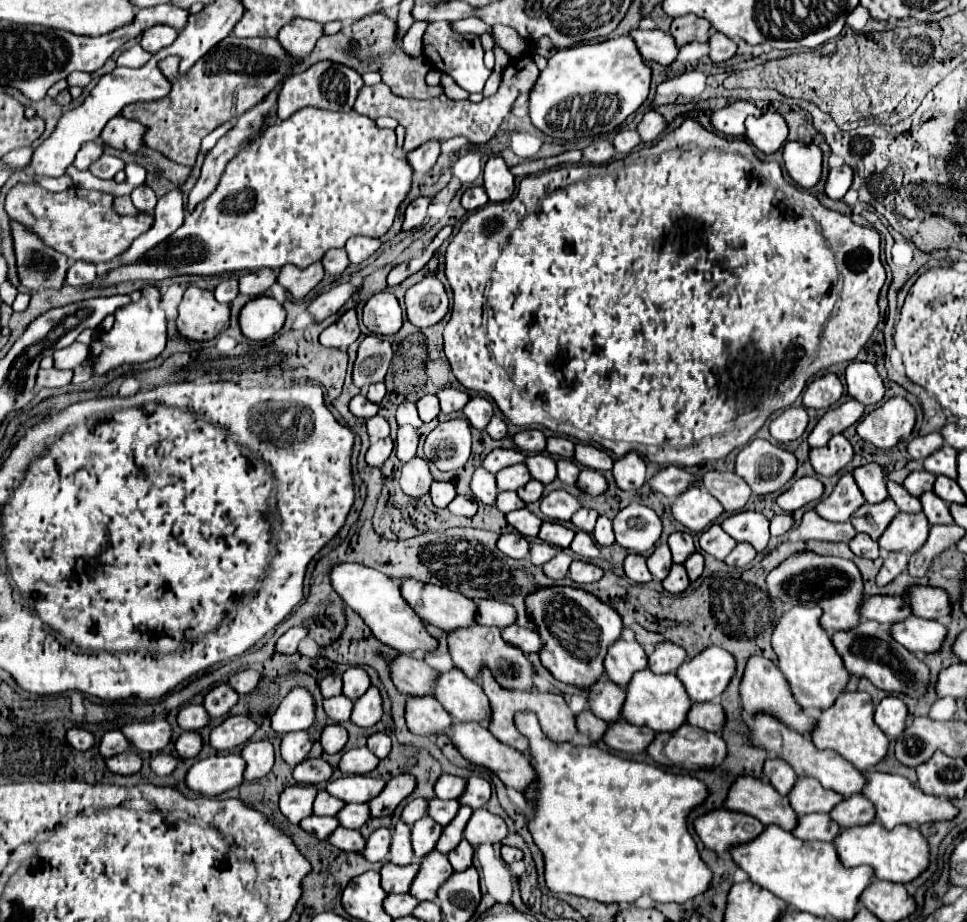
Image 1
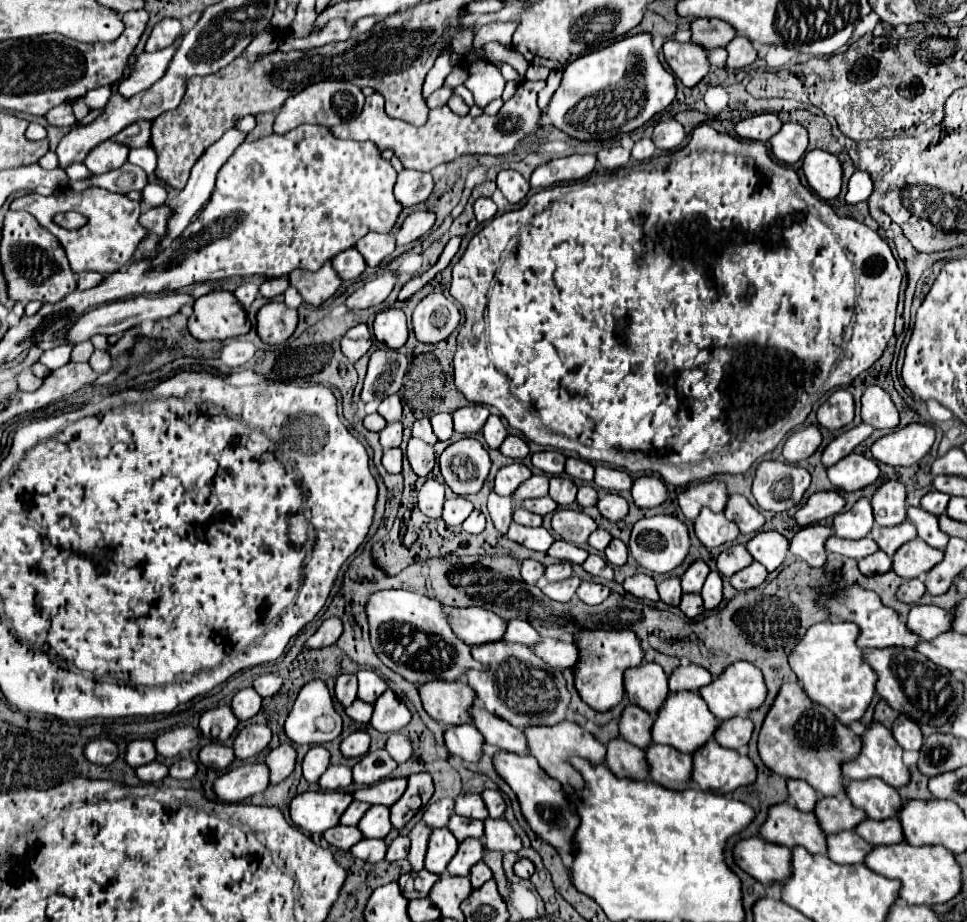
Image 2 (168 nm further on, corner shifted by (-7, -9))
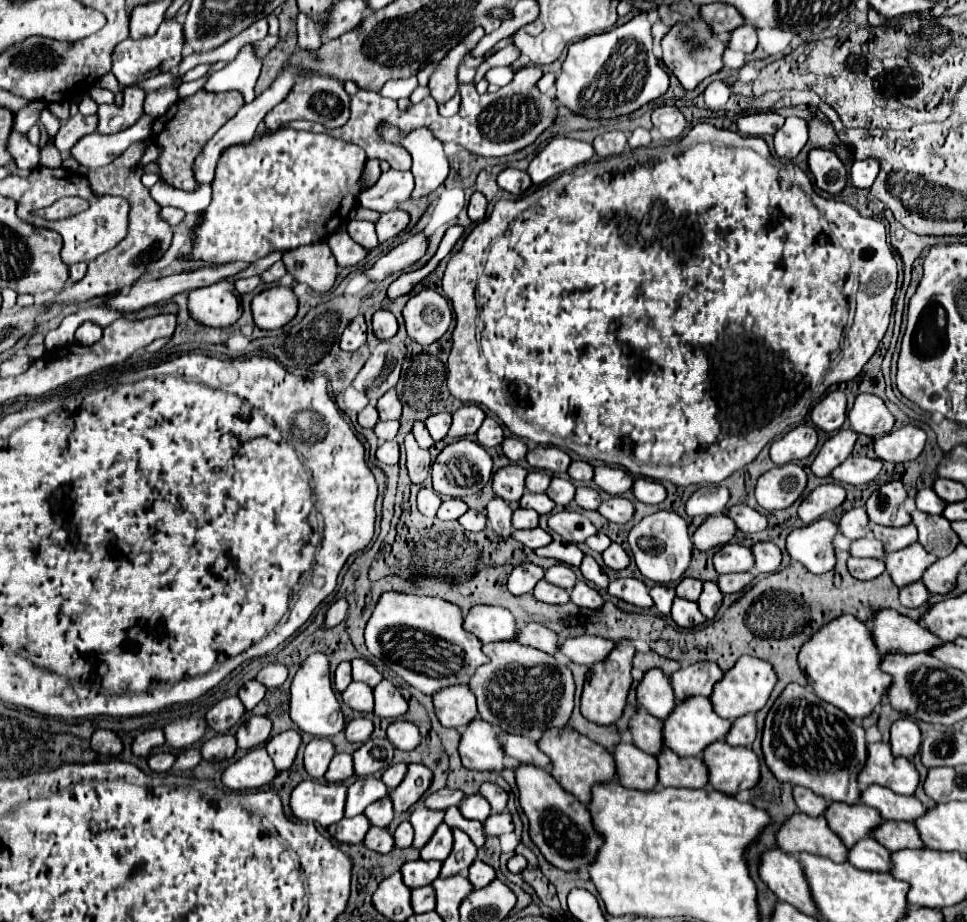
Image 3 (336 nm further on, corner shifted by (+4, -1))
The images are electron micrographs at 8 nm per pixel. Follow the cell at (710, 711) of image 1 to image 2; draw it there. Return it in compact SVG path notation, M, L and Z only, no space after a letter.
M734 716L734 718L718 724L718 732L714 732L714 740L724 748L738 750L748 744L752 730L754 730L754 724L750 718Z

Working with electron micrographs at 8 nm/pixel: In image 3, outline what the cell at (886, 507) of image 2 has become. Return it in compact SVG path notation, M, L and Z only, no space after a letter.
M899 480L883 484L877 492L867 500L869 520L881 526L907 526L911 522L911 514L905 510L905 486Z

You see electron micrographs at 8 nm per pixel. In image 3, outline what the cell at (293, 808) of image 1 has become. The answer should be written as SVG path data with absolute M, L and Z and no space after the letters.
M301 782L291 794L291 812L299 820L331 826L343 818L347 788L341 782Z

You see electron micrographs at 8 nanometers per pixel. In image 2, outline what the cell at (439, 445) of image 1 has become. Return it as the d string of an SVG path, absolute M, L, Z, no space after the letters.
M462 438L440 454L440 472L444 482L458 496L476 494L490 470L488 450L476 438Z

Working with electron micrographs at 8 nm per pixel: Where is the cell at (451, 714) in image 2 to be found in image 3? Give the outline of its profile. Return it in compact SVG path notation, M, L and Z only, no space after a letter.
M449 686L433 694L439 722L447 728L463 728L477 718L475 694L469 686Z

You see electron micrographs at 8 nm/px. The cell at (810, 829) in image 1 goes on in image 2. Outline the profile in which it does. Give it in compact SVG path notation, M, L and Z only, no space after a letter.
M840 832L838 836L826 836L826 846L828 846L826 856L838 864L864 862L864 856L872 850L872 846L854 832Z

